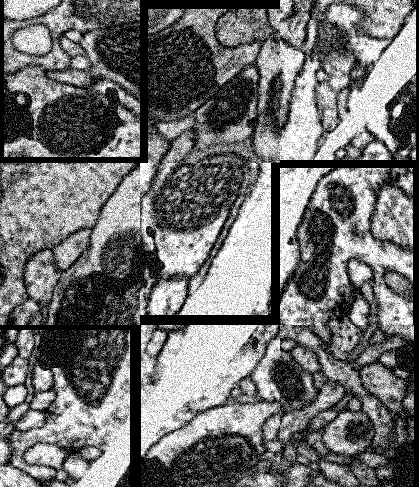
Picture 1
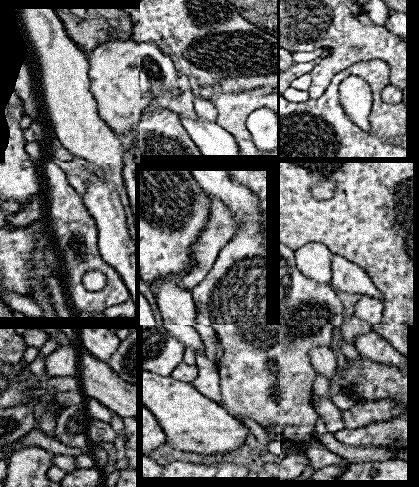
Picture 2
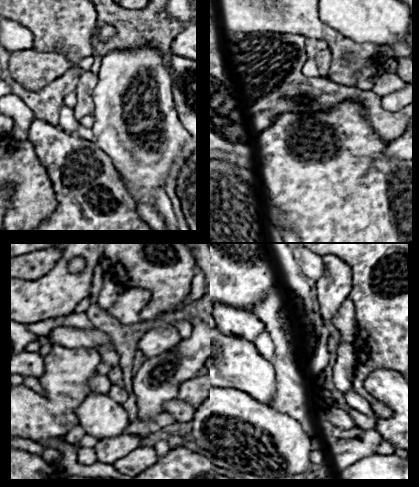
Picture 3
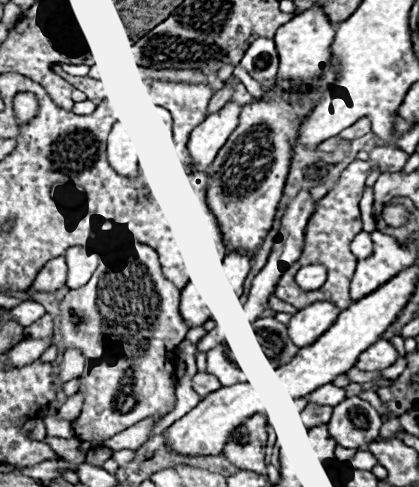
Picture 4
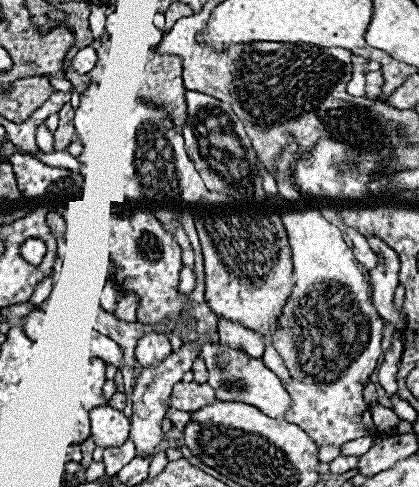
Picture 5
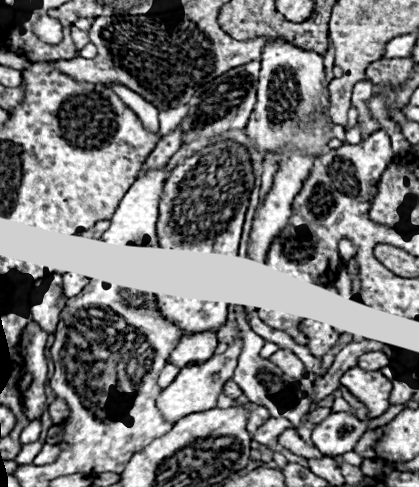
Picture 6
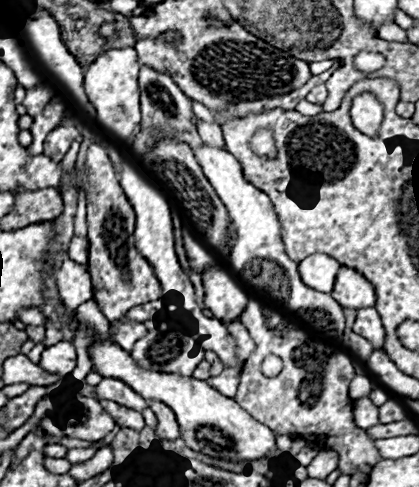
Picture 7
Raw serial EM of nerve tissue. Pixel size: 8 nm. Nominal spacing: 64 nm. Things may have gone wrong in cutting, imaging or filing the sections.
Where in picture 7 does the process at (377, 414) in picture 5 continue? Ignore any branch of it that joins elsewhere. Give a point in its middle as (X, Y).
(367, 417)

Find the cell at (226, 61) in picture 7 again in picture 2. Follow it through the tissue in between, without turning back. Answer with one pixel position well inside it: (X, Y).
(186, 16)

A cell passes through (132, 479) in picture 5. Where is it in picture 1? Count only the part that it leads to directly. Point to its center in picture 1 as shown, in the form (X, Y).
(301, 479)

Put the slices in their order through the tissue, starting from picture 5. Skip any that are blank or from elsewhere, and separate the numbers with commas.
5, 3, 6, 1, 7, 2, 4

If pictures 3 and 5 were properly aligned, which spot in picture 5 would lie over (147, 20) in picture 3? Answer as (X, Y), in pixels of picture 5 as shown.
(157, 50)

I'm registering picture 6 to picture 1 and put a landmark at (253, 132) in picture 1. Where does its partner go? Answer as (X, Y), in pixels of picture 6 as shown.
(254, 111)

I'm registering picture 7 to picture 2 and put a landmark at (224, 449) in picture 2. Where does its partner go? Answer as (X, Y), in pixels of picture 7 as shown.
(243, 449)

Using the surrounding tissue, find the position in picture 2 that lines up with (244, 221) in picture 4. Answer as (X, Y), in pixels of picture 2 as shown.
(152, 239)

